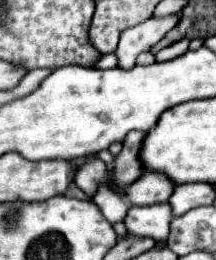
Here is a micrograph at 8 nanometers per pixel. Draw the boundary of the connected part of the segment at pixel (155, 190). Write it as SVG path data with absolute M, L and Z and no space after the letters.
M145 171L135 183L123 189L123 195L129 199L131 205L155 205L165 203L171 197L173 183L167 177L161 177L159 173Z

